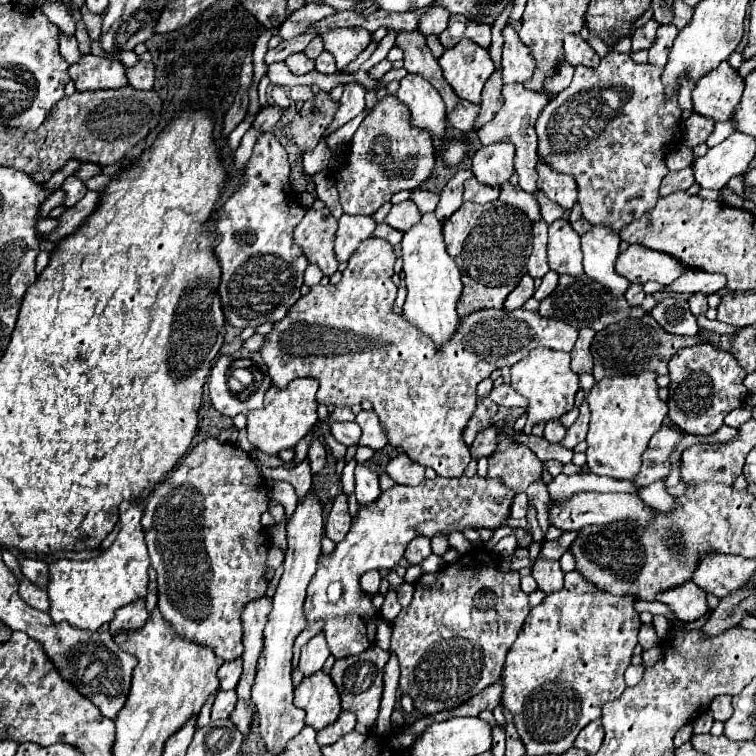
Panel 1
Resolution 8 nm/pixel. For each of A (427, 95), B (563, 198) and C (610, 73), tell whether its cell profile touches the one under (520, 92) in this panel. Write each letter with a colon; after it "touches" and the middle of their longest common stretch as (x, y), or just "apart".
A: apart
B: touches (537, 174)
C: touches (543, 109)

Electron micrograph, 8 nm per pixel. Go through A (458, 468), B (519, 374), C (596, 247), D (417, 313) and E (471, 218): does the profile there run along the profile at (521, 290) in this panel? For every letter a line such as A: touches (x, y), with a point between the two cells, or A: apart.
A: touches (511, 310)
B: apart
C: apart
D: apart
E: touches (513, 289)

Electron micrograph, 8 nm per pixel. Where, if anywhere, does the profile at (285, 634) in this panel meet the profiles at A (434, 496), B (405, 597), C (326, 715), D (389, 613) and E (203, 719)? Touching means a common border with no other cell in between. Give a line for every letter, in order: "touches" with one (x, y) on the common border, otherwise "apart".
A: touches (306, 591)
B: apart
C: touches (299, 706)
D: apart
E: apart

